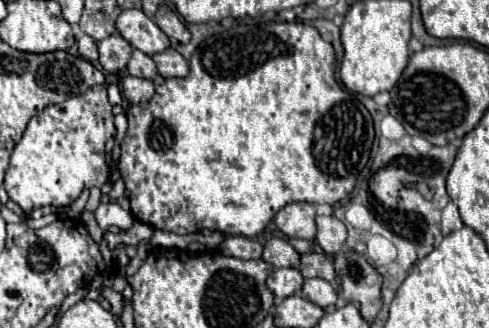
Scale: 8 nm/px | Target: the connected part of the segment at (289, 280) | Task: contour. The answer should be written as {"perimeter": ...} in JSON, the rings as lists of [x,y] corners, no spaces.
{"perimeter":[[[275,269],[267,277],[267,287],[279,299],[299,293],[301,285],[303,285],[303,275],[297,269]]]}

